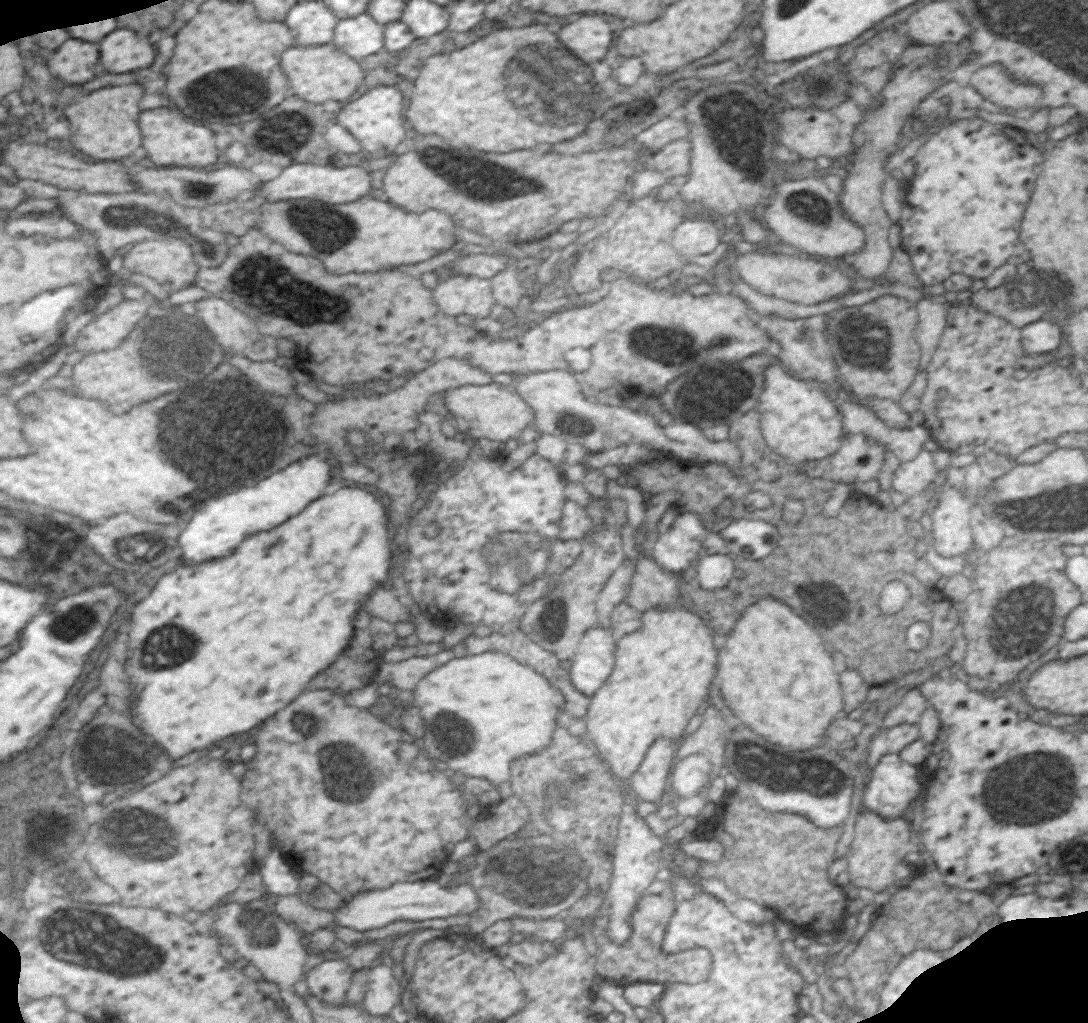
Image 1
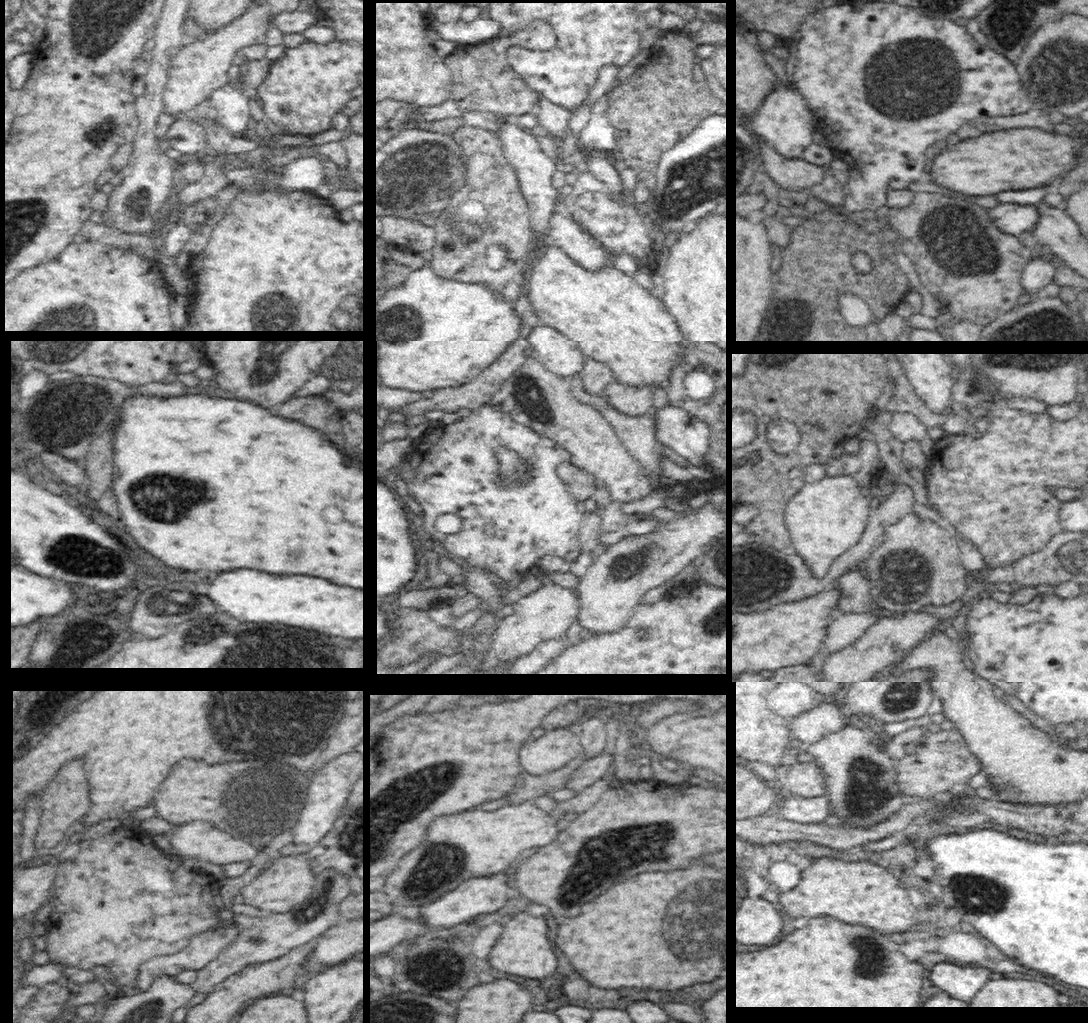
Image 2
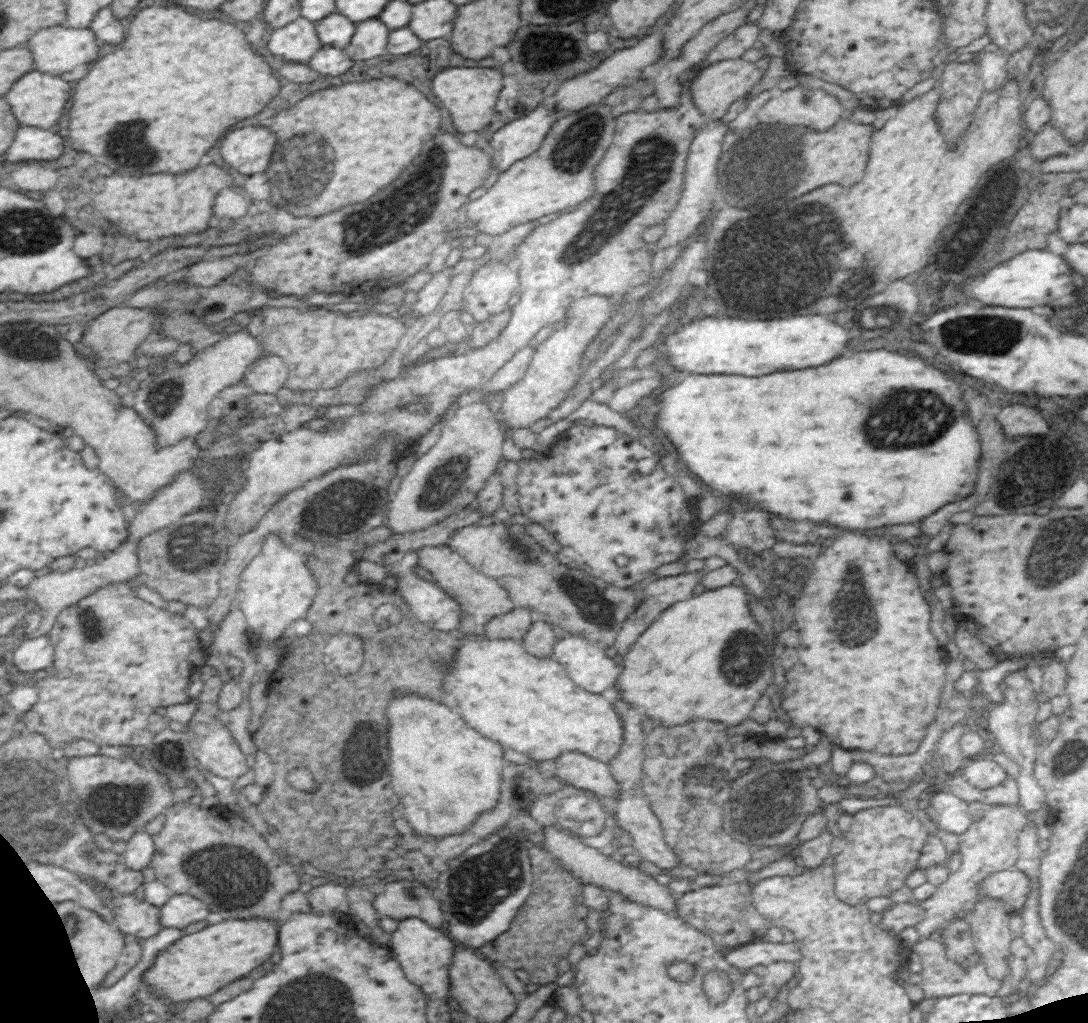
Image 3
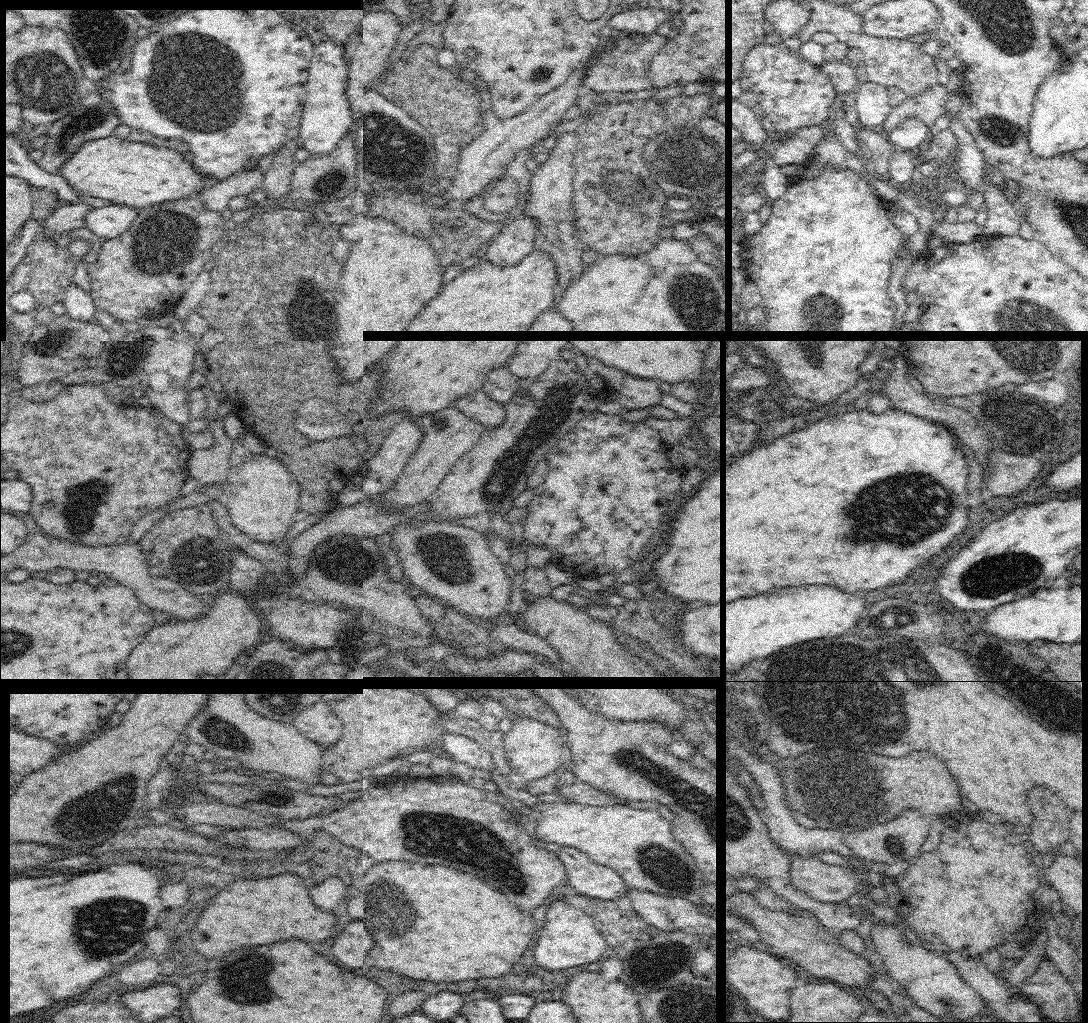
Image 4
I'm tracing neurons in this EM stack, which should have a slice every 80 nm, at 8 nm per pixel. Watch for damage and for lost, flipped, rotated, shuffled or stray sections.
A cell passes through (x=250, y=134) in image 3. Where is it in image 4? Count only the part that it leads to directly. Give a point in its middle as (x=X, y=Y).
(x=361, y=945)

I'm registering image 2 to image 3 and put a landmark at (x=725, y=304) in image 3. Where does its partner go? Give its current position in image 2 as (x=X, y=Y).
(x=327, y=653)

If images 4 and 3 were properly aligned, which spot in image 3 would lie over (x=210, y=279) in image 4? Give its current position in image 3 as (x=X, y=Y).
(x=276, y=831)

